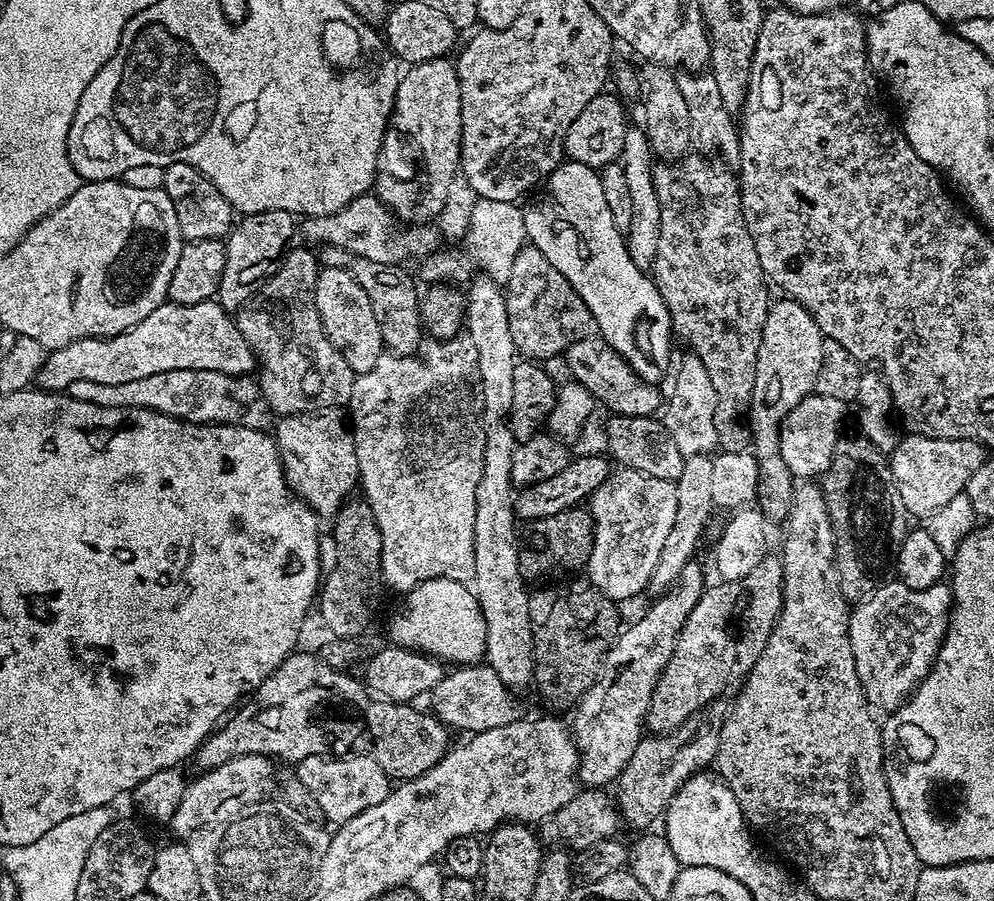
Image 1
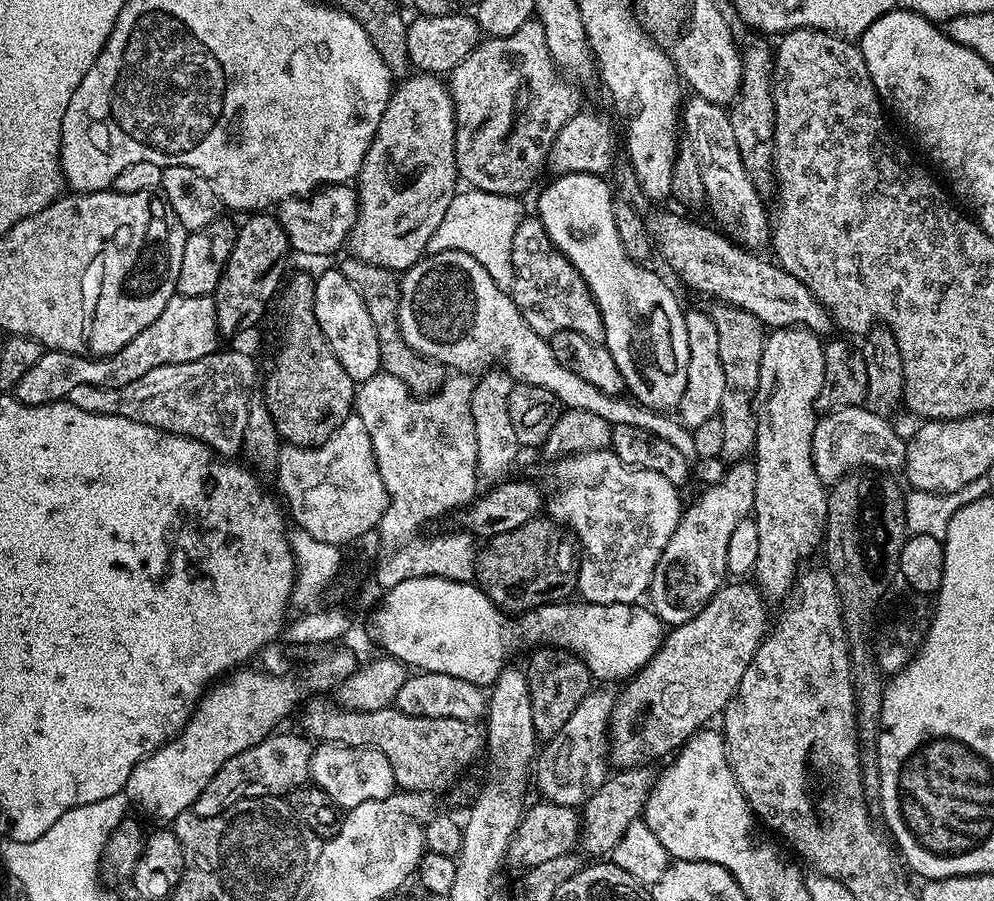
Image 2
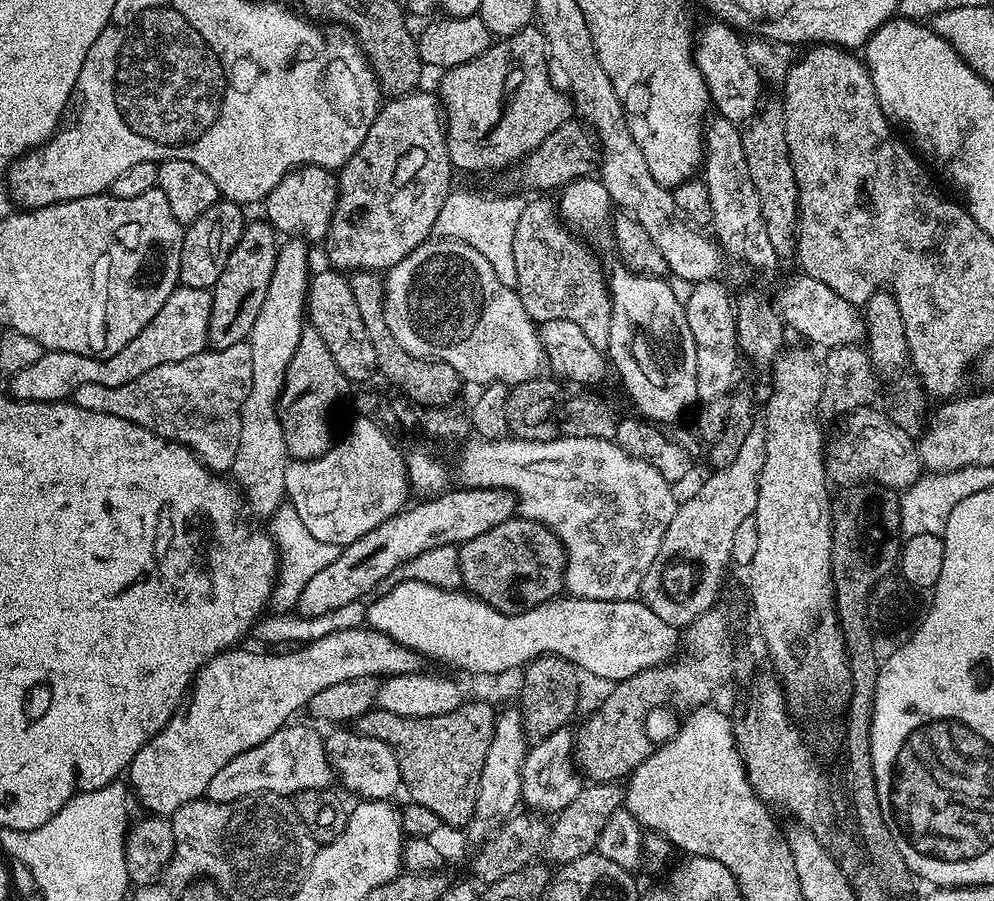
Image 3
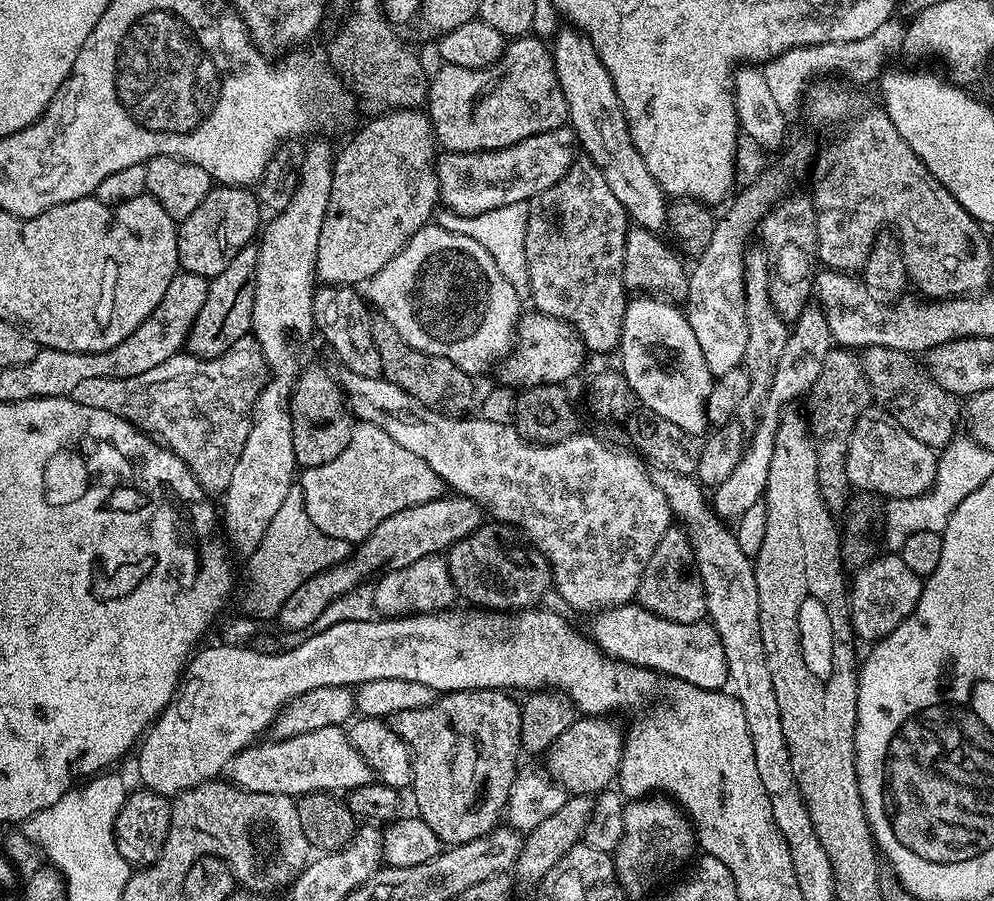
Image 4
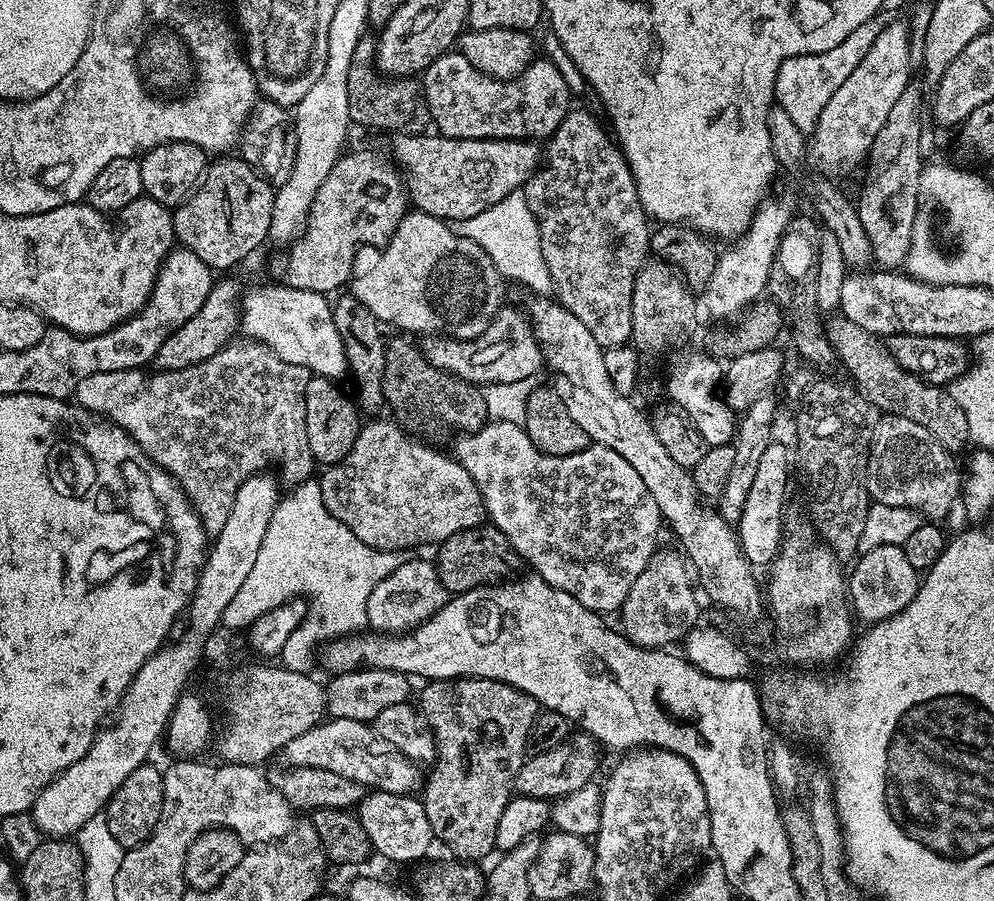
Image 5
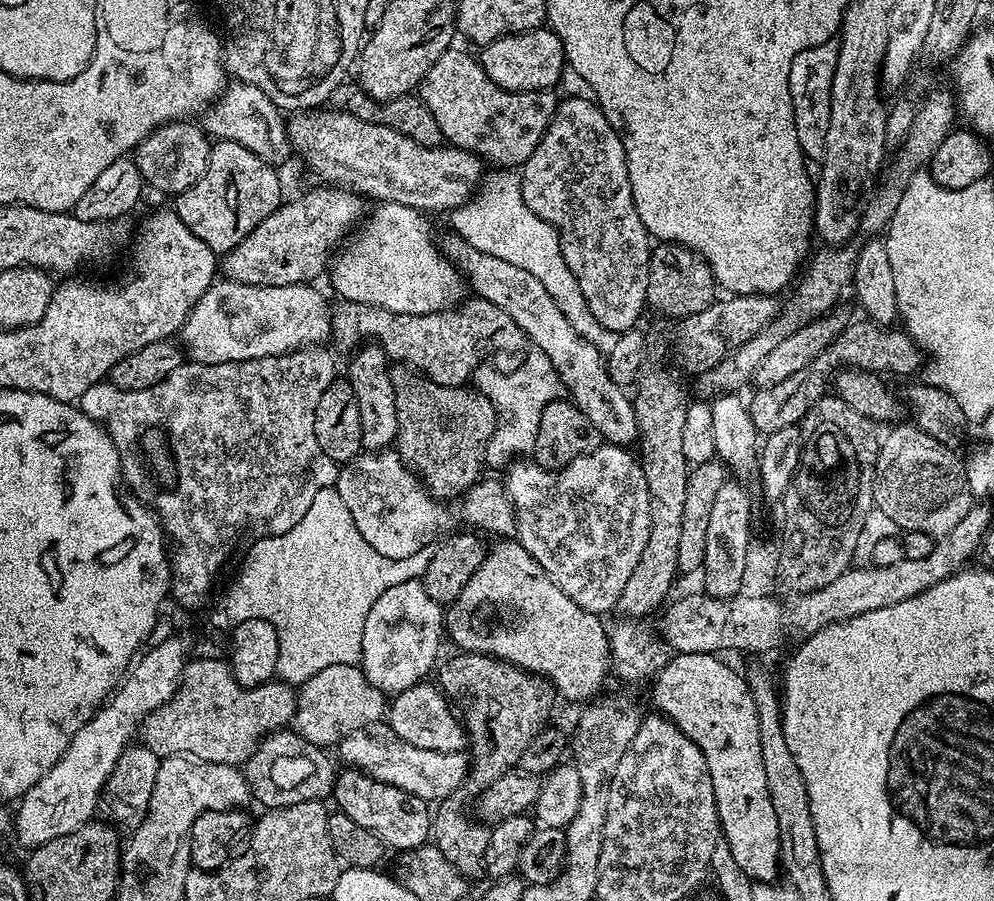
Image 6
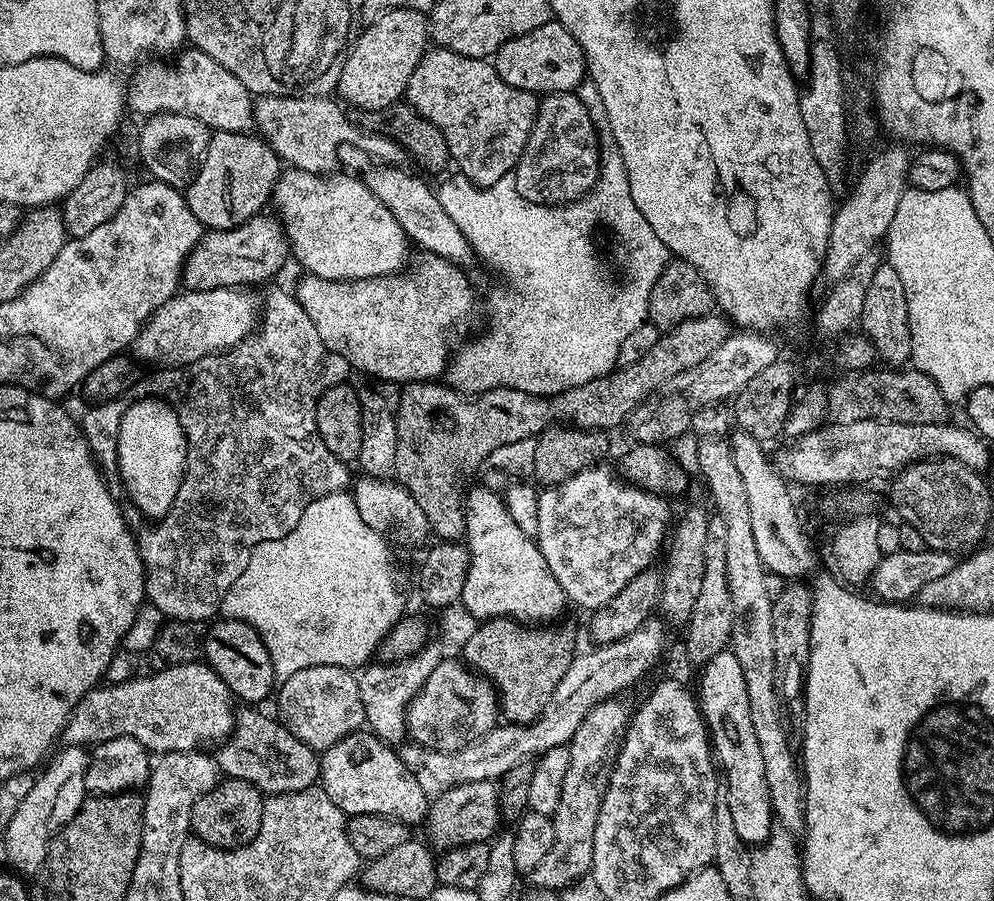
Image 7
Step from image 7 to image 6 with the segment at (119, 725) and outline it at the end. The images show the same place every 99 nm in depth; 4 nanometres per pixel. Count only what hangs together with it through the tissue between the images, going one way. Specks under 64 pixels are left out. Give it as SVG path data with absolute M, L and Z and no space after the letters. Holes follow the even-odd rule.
M189 659L175 694L168 704L148 713L144 723L138 729L143 747L149 748L158 757L197 756L206 762L243 765L245 760L257 748L261 740L270 732L287 729L295 714L297 689L285 684L279 678L273 678L267 684L251 686L240 683L231 667L224 660Z

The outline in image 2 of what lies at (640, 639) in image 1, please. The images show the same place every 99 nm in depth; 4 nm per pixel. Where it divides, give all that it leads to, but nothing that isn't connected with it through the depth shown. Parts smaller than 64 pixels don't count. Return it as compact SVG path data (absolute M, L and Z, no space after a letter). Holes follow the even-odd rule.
M589 692L586 698L582 698L578 710L570 714L566 726L562 726L562 730L539 749L534 760L534 788L536 784L547 803L579 809L587 802L590 793L602 786L610 772L606 763L606 745L613 703L613 693Z

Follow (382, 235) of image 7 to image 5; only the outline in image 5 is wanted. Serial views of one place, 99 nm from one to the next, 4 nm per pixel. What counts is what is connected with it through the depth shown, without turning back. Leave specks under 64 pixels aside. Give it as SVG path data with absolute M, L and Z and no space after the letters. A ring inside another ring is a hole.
M405 212L402 222L398 222L394 234L384 245L382 255L388 264L381 266L380 276L357 275L351 281L350 292L377 320L385 325L393 324L401 333L428 332L424 334L439 334L454 340L473 340L482 335L486 326L490 326L490 322L496 317L496 311L505 303L506 281L494 262L490 262L490 254L486 254L486 250L482 250L478 242L459 236L452 229L451 223L425 212Z

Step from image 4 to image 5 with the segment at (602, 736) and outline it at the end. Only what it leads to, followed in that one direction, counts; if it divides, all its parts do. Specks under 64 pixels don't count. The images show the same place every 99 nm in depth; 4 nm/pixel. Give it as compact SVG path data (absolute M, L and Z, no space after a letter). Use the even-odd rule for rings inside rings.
M573 731L567 740L558 746L537 751L536 756L529 755L516 775L514 788L519 795L530 798L542 798L555 802L561 796L574 794L574 790L582 790L582 786L593 783L597 779L596 771L600 768L600 752L597 741L586 732Z

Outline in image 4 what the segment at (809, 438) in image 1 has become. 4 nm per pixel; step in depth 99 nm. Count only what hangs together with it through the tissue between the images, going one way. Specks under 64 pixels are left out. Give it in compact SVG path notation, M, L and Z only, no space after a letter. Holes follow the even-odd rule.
M871 411L856 417L856 424L848 436L846 474L853 489L874 492L881 498L910 498L921 496L931 488L936 477L937 453L913 434L889 418L872 420Z

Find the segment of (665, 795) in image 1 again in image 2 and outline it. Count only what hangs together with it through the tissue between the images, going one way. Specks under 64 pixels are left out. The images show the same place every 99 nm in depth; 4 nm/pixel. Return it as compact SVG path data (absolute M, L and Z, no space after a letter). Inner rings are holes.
M641 766L613 771L604 779L602 786L598 786L598 790L590 793L587 802L582 805L582 823L578 837L579 847L589 857L607 857L618 844L618 838L626 834L626 826L643 817L644 804L648 801L654 783L652 770L651 767Z

